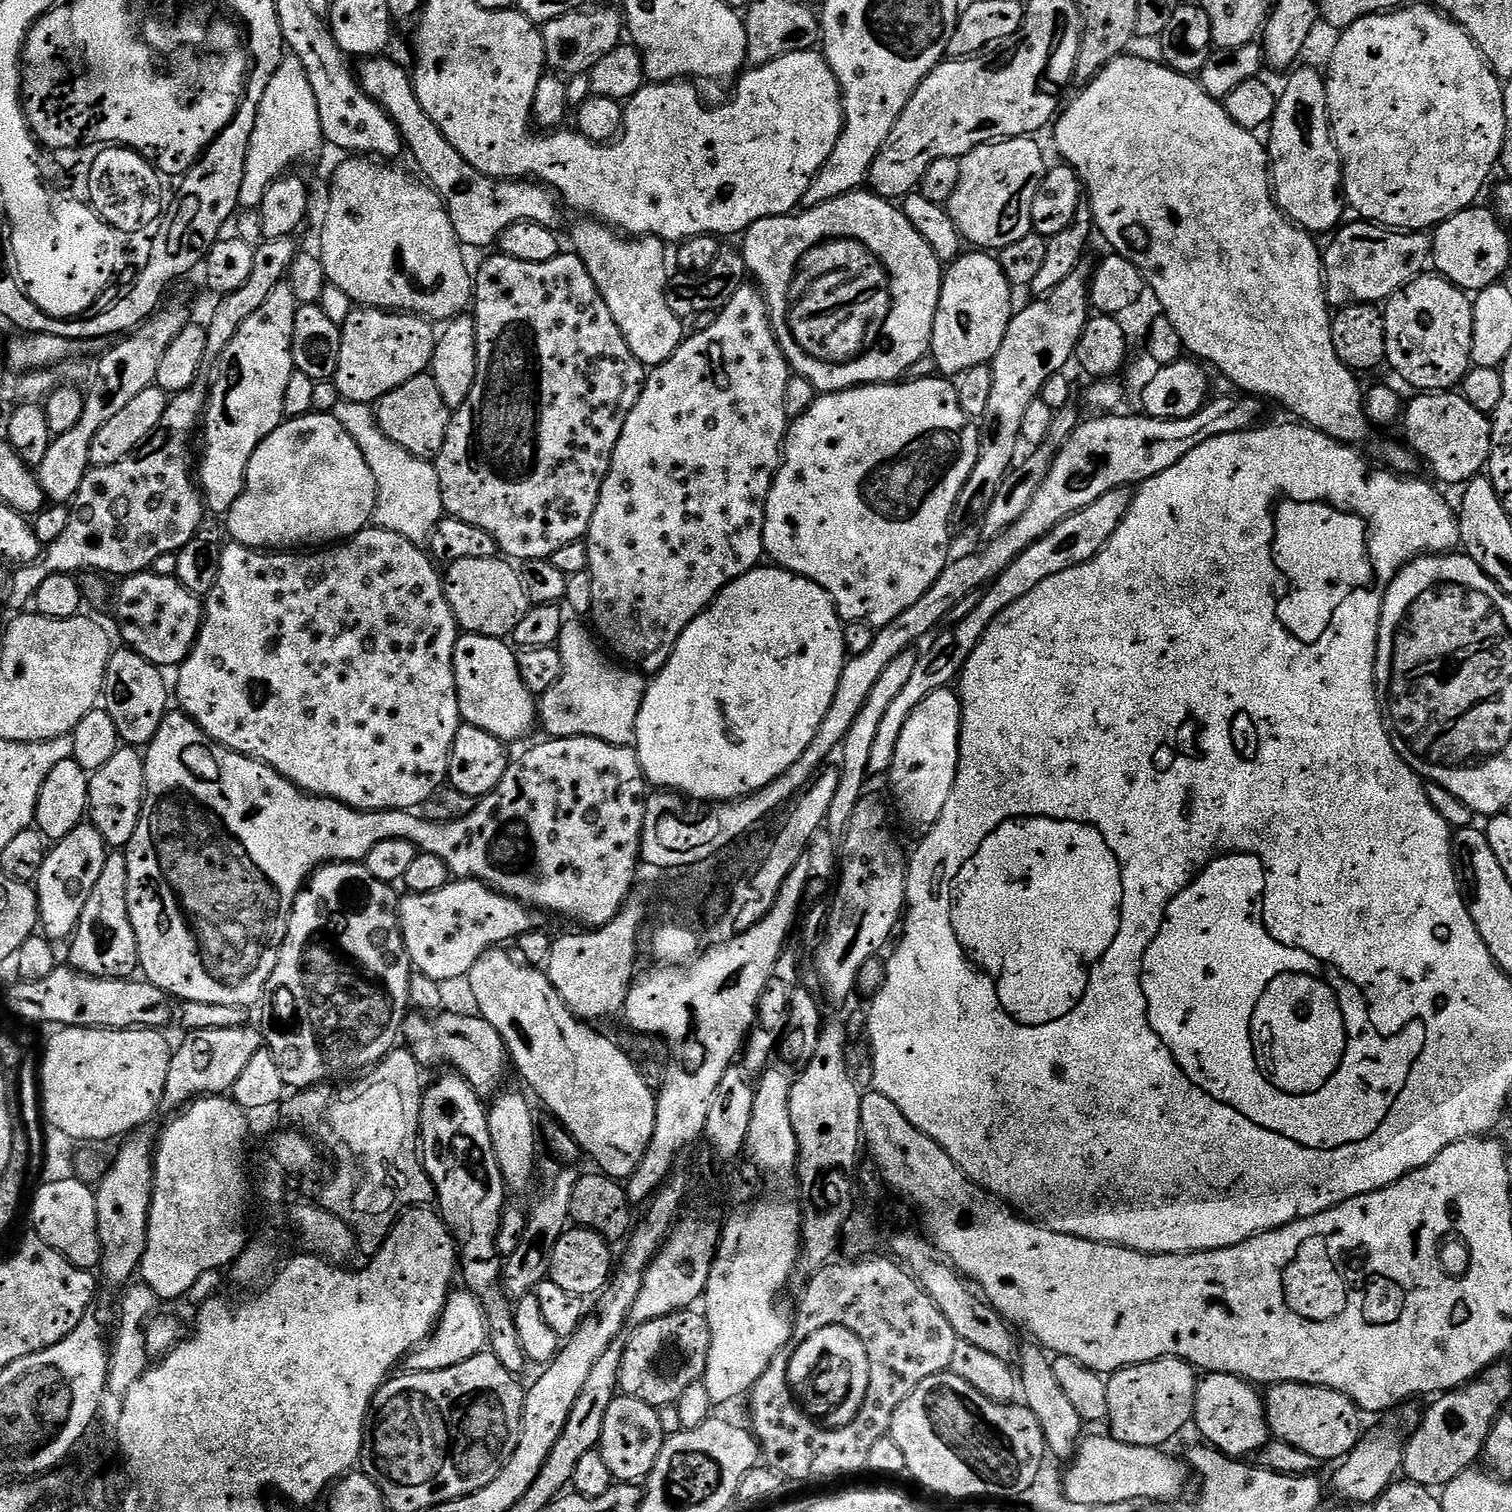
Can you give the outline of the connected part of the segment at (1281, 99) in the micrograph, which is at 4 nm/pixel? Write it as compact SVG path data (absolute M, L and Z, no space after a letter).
M1299 68L1287 73L1289 76L1284 84L1284 93L1279 93L1276 112L1272 115L1272 133L1266 136L1272 191L1280 211L1299 228L1303 228L1309 234L1328 231L1331 233L1339 229L1345 219L1343 216L1344 208L1346 212L1346 197L1342 191L1344 169L1340 151L1336 149L1336 142L1332 139L1332 119L1328 117L1328 85L1321 73L1319 76L1312 68Z

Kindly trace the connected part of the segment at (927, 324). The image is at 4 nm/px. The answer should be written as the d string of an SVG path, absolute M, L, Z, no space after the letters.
M857 190L825 204L804 208L795 214L762 218L749 226L748 231L743 233L742 240L744 267L753 281L760 280L756 282L768 301L768 315L772 318L772 328L776 331L776 340L788 360L789 369L795 375L809 380L817 393L844 392L847 388L859 388L865 384L891 384L899 381L907 368L914 366L914 362L929 355L934 318L940 308L942 261L934 254L934 250L930 250L922 234L918 234L918 230L910 226L903 211L893 201L885 200L871 190Z

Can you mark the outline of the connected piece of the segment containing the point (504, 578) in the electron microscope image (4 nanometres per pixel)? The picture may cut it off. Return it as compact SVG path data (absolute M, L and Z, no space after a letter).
M462 558L447 565L443 577L446 602L450 602L457 625L465 633L508 638L518 622L526 618L530 601L526 590L522 590L519 571L507 559Z

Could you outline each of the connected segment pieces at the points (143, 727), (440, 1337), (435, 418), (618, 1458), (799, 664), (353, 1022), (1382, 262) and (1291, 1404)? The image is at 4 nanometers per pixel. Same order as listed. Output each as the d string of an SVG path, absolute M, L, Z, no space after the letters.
M127 646L121 649L121 652L120 649L113 651L108 663L102 704L110 718L114 718L114 726L125 745L147 746L158 734L158 726L162 726L165 716L170 711L170 684L169 681L168 684L164 681L165 673L155 664L151 664Z
M453 1290L448 1294L448 1300L444 1303L444 1309L431 1336L404 1357L402 1368L405 1373L446 1370L450 1366L458 1366L458 1362L467 1362L488 1347L487 1318L480 1300L470 1291Z
M430 374L415 376L410 378L410 382L398 386L398 390L390 390L390 394L376 401L374 411L382 434L386 434L390 442L398 442L402 450L430 461L435 461L436 455L442 450L442 442L446 442L453 413L453 409L442 402L438 382L434 382Z
M620 1394L610 1402L610 1410L606 1410L606 1422L602 1426L598 1451L617 1481L640 1482L652 1473L665 1439L659 1411L638 1398Z
M757 566L745 576L731 580L704 612L698 614L690 626L686 626L674 646L674 654L670 654L670 662L666 662L664 669L651 677L640 710L644 716L644 740L635 740L634 747L644 779L653 789L674 792L692 802L739 800L741 796L749 796L770 786L770 782L790 770L790 766L806 754L806 746L814 742L814 734L818 734L818 726L822 726L822 718L826 718L826 710L830 710L830 702L834 702L834 690L838 690L838 678L846 663L844 624L836 612L836 603L826 590L822 590L822 586L779 566L764 567Z
M333 862L317 868L307 884L301 888L292 907L288 919L288 929L284 944L278 954L278 962L274 966L274 974L268 979L267 995L272 996L272 1024L263 1025L262 1035L266 1047L274 1054L274 1062L278 1062L278 1071L282 1074L282 1082L292 1090L312 1088L316 1084L327 1084L339 1081L339 1076L347 1072L359 1073L368 1070L380 1062L396 1047L396 1039L402 1036L404 1017L410 1011L410 978L414 971L412 959L406 950L404 935L400 933L400 902L396 896L397 889L391 884L382 882L370 874L370 870L360 862Z
M1371 222L1356 223L1360 224L1345 223L1322 252L1324 292L1329 305L1336 310L1347 308L1349 304L1379 305L1387 301L1398 289L1421 275L1432 258L1432 241L1423 231L1393 230Z
M1273 1384L1267 1389L1264 1408L1268 1411L1268 1431L1275 1439L1286 1442L1290 1446L1298 1446L1306 1454L1310 1454L1317 1462L1324 1460L1343 1461L1354 1450L1360 1441L1362 1413L1356 1403L1348 1396L1329 1388L1321 1388L1319 1384Z

